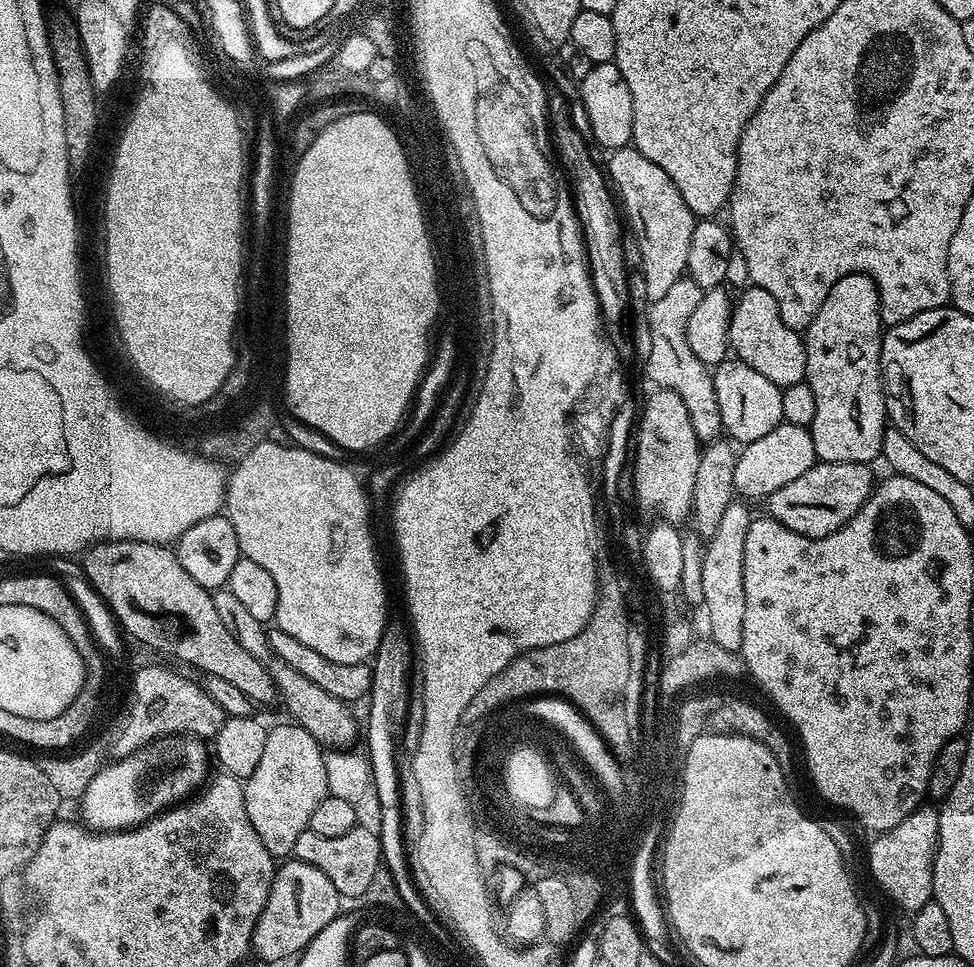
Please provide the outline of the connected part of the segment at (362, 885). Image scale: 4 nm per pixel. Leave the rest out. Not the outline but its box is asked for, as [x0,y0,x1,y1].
[292,826,382,898]

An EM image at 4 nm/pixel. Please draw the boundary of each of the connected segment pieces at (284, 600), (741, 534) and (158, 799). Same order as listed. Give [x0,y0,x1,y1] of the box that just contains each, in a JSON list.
[[226,438,389,664],[702,502,753,653],[78,736,210,832]]

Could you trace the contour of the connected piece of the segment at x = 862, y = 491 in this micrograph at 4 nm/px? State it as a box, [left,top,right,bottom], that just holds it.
[766,460,874,540]

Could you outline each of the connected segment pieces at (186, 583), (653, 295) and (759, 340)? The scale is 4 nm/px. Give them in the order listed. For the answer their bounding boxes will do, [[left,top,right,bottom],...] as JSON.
[[82,540,278,706],[606,147,697,301],[728,286,806,389]]

